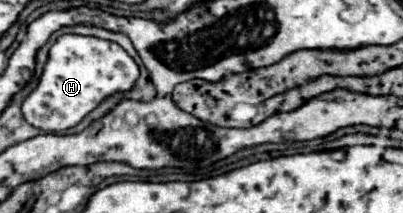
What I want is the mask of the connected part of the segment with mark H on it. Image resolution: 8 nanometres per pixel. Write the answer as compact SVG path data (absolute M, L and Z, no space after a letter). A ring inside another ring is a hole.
M62 35L50 49L38 87L22 105L24 119L44 133L58 133L78 125L106 97L130 91L140 77L136 61L112 41L82 35Z

